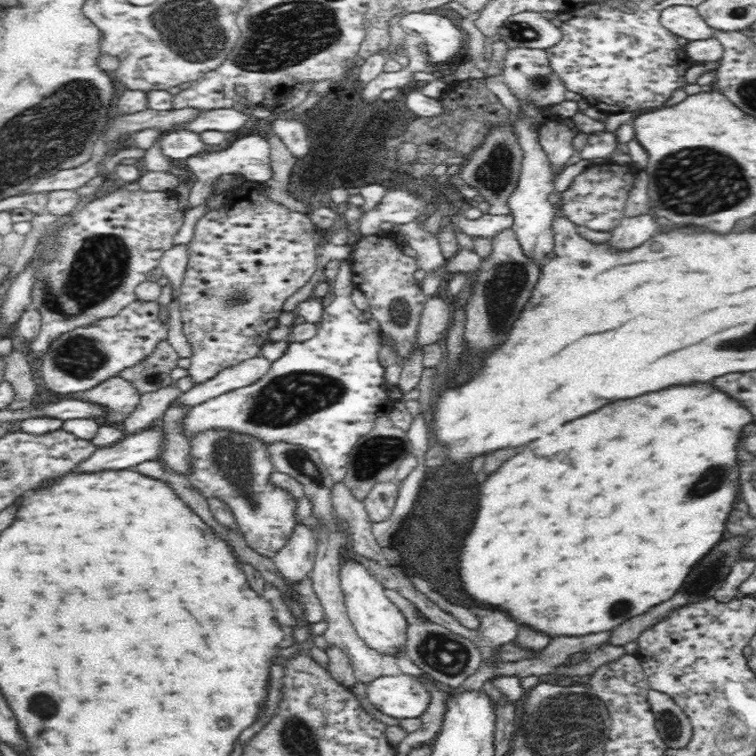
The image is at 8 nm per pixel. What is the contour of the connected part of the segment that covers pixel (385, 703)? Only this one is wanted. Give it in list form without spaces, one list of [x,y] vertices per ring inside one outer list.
[[[408,674],[380,676],[366,685],[370,702],[395,719],[422,717],[432,702],[430,687],[418,677]]]

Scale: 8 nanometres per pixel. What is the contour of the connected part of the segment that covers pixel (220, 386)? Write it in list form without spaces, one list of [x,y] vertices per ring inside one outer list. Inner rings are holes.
[[[260,355],[239,362],[230,368],[216,374],[203,386],[193,386],[188,392],[179,395],[178,399],[184,404],[196,406],[224,391],[241,387],[262,378],[270,368],[271,362]]]

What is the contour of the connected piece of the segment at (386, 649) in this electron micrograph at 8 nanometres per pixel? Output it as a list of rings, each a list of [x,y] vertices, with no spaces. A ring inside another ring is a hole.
[[[353,561],[346,562],[341,565],[339,573],[347,616],[360,641],[379,656],[400,658],[400,654],[406,650],[411,628],[407,616],[389,600],[380,583],[362,565]]]

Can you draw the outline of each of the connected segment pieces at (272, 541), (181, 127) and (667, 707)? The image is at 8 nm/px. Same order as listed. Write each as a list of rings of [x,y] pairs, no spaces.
[[[206,427],[188,437],[189,447],[182,474],[185,480],[194,489],[198,489],[206,500],[215,498],[225,505],[240,527],[241,535],[250,550],[272,558],[280,549],[288,546],[296,534],[296,528],[301,524],[298,520],[298,498],[284,485],[272,483],[271,474],[275,466],[270,443],[248,431],[238,431],[232,427]]]
[[[232,108],[196,111],[190,120],[180,122],[180,124],[172,124],[170,128],[161,130],[156,139],[158,139],[158,142],[162,142],[166,134],[179,131],[186,131],[196,135],[207,131],[232,134],[232,132],[244,126],[248,120],[248,115],[246,110],[238,111]]]
[[[650,690],[648,701],[655,714],[655,725],[668,750],[686,748],[691,742],[692,727],[685,714],[664,693]]]

